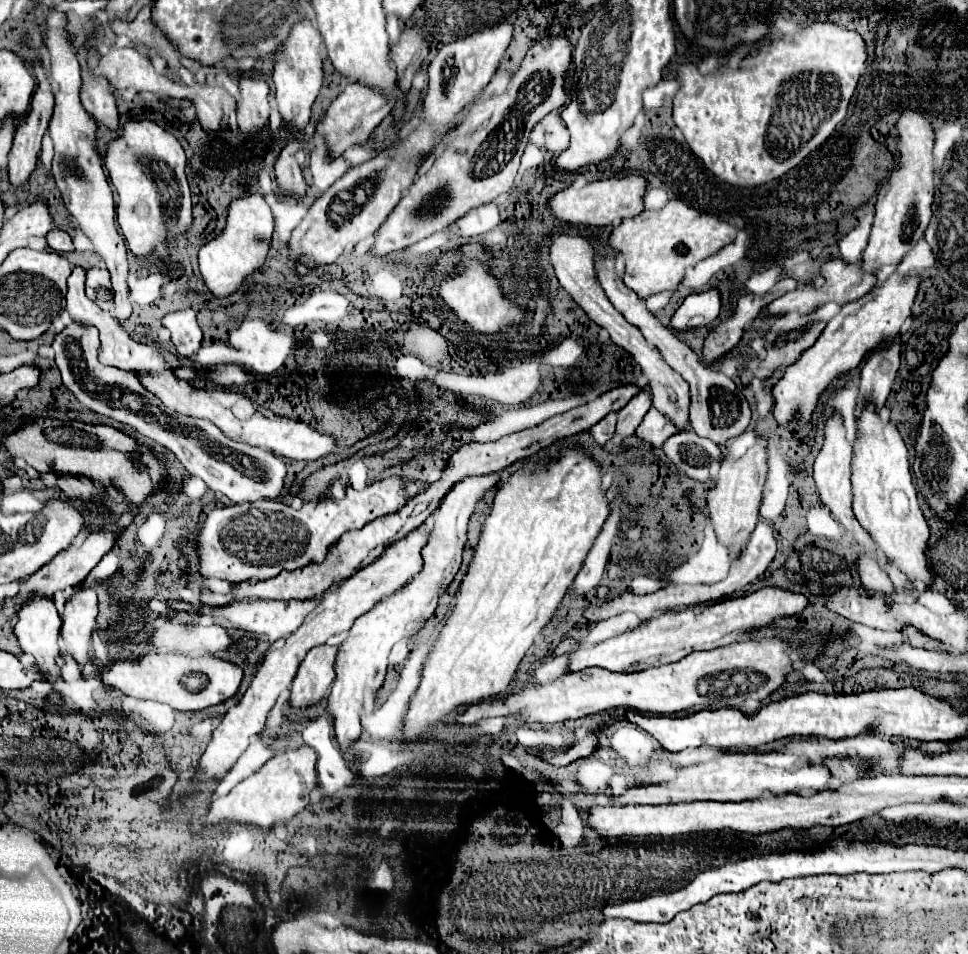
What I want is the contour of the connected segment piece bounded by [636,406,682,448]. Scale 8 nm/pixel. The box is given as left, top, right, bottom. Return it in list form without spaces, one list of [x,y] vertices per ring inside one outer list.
[[[654,406],[648,410],[648,414],[644,416],[642,424],[636,430],[638,438],[642,438],[644,442],[650,442],[656,448],[660,448],[666,442],[666,438],[674,436],[676,432],[682,432],[682,430],[678,430],[678,426],[674,426],[670,418],[666,418],[662,412],[654,410]]]

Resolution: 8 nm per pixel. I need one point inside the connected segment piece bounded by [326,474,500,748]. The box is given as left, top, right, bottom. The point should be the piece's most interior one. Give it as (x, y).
(362, 659)

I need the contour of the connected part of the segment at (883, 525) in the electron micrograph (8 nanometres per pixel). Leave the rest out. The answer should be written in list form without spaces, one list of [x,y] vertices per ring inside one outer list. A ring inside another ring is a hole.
[[[866,402],[862,414],[856,420],[852,444],[852,510],[858,522],[874,538],[880,552],[888,556],[908,580],[930,584],[932,574],[926,566],[926,544],[930,532],[916,498],[916,488],[912,484],[908,448],[898,428],[892,422],[882,422],[874,406]]]

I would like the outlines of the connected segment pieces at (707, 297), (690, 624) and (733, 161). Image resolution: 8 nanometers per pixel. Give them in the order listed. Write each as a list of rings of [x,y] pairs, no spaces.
[[[718,290],[694,292],[676,310],[676,314],[672,318],[672,326],[678,330],[690,328],[690,326],[704,326],[704,324],[714,322],[718,312],[720,312]]]
[[[762,588],[744,598],[728,598],[712,606],[702,606],[702,612],[696,614],[692,610],[682,612],[668,612],[652,618],[630,632],[614,636],[610,640],[598,642],[592,648],[580,648],[582,640],[576,638],[562,638],[558,646],[552,650],[552,656],[568,656],[566,672],[580,672],[584,668],[606,668],[610,672],[634,672],[646,670],[648,666],[662,666],[670,662],[678,662],[686,654],[696,650],[714,650],[728,646],[742,634],[762,628],[778,618],[800,614],[806,608],[808,600],[802,594],[790,594],[788,590],[780,588]]]
[[[810,22],[804,30],[796,32],[796,34],[790,34],[790,36],[782,36],[782,38],[776,38],[776,40],[770,40],[766,42],[764,46],[760,46],[756,52],[752,52],[752,60],[748,62],[748,66],[738,66],[738,68],[732,68],[730,64],[722,64],[716,72],[712,74],[700,74],[696,64],[680,64],[676,68],[676,80],[680,82],[680,88],[674,96],[674,124],[682,130],[690,150],[702,158],[704,166],[716,174],[720,180],[732,184],[732,186],[742,186],[742,188],[748,188],[748,186],[760,186],[760,184],[766,184],[782,174],[786,174],[788,170],[792,170],[794,166],[798,166],[806,156],[810,156],[832,132],[834,128],[844,120],[846,116],[846,108],[848,108],[848,102],[856,90],[856,84],[864,72],[864,64],[866,64],[866,44],[864,40],[860,38],[858,32],[850,32],[842,26],[834,26],[834,24],[826,24],[826,22]]]

